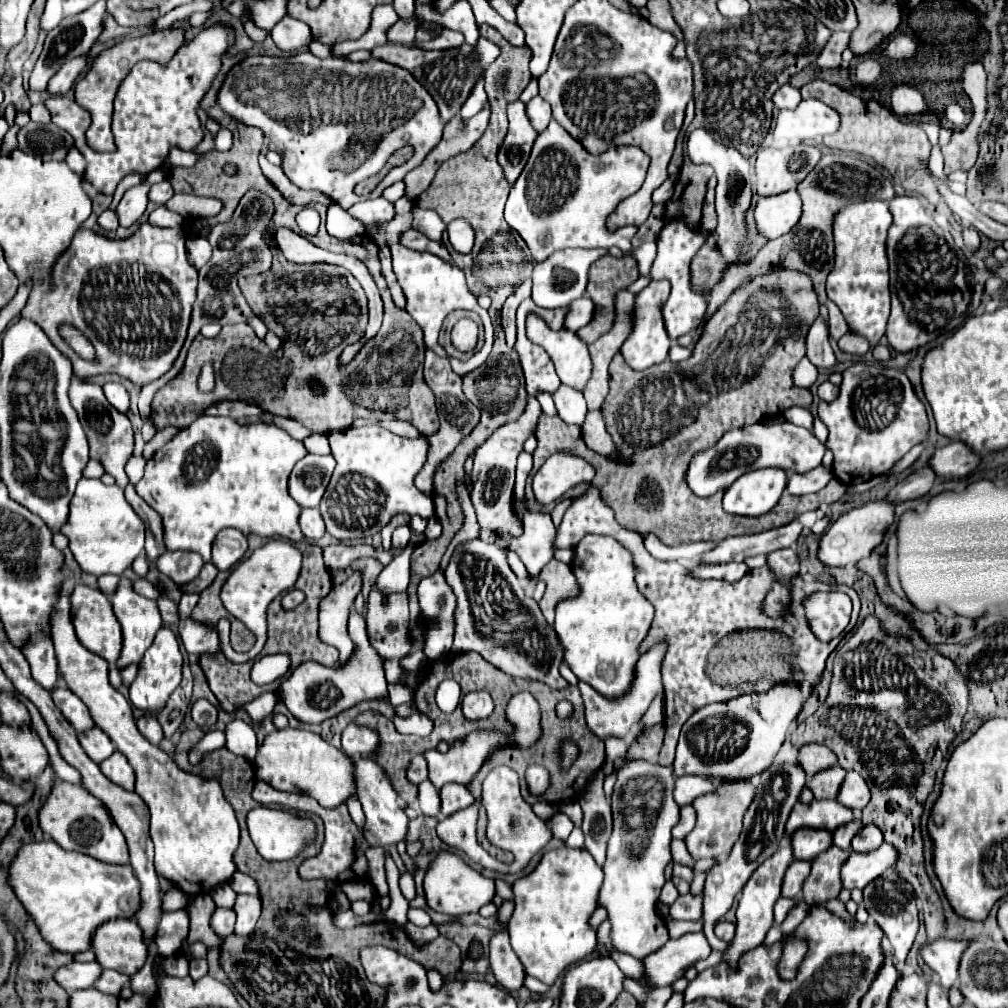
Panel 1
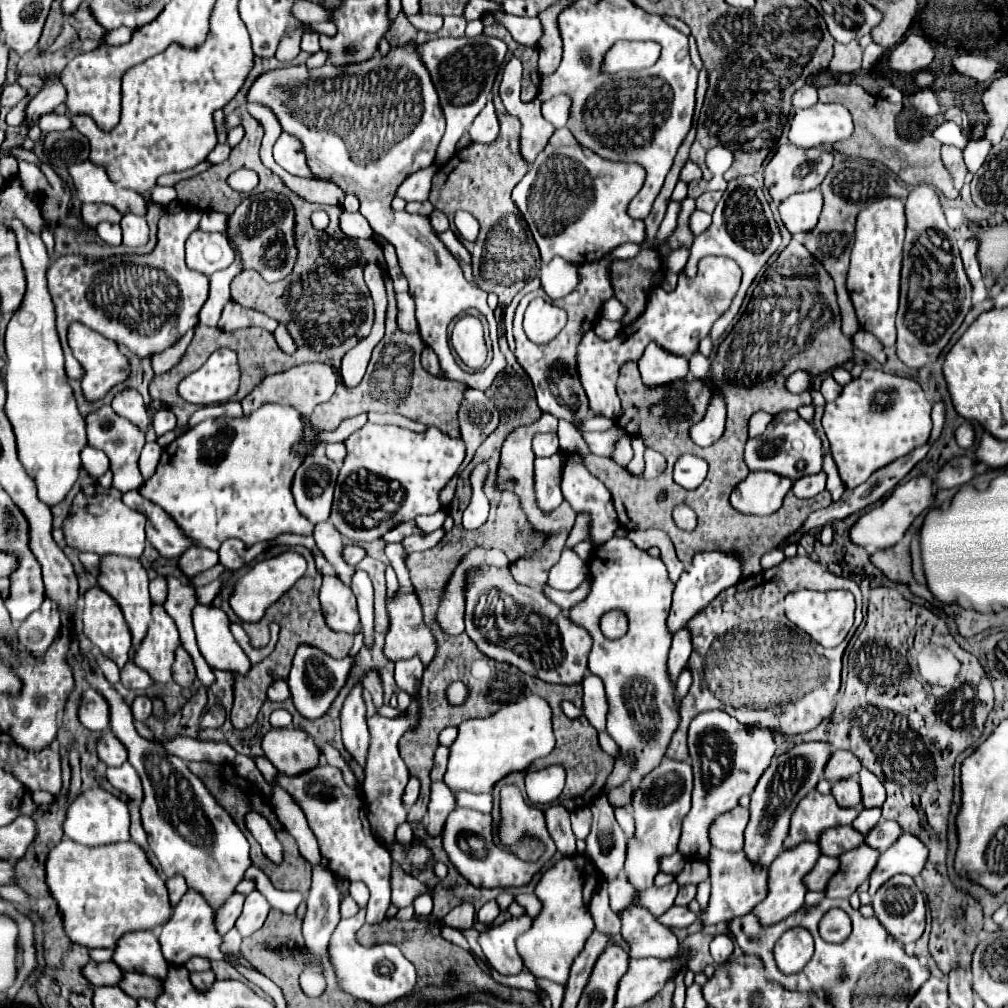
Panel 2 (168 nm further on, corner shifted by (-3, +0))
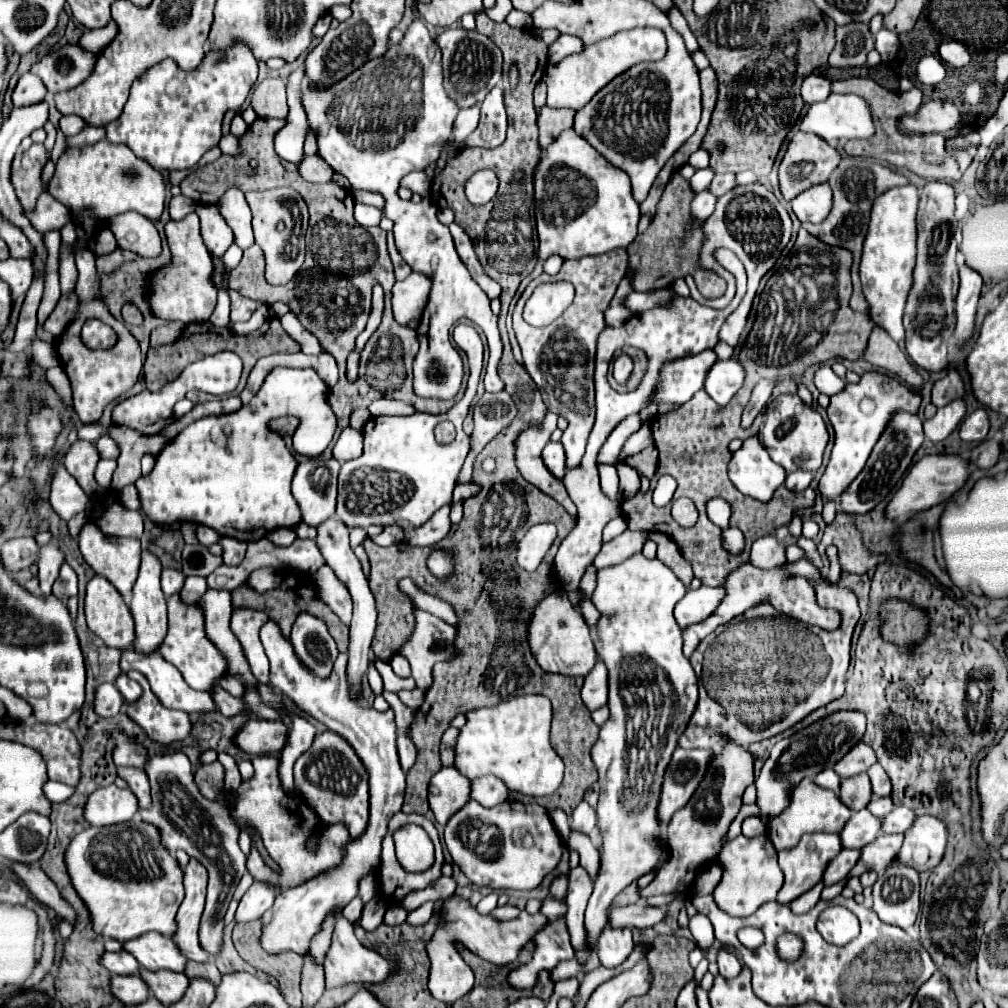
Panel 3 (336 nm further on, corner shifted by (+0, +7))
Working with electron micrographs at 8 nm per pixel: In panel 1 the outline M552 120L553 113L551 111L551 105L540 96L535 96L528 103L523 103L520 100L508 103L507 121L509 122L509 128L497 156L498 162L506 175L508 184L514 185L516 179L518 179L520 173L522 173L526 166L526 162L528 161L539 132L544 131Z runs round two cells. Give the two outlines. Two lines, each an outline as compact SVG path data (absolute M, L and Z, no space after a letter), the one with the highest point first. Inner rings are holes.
M535 96L527 103L526 111L535 131L544 131L553 120L551 105L540 96Z
M520 100L511 101L507 106L509 128L497 158L510 185L514 185L524 170L539 134L532 126L526 109L527 103Z

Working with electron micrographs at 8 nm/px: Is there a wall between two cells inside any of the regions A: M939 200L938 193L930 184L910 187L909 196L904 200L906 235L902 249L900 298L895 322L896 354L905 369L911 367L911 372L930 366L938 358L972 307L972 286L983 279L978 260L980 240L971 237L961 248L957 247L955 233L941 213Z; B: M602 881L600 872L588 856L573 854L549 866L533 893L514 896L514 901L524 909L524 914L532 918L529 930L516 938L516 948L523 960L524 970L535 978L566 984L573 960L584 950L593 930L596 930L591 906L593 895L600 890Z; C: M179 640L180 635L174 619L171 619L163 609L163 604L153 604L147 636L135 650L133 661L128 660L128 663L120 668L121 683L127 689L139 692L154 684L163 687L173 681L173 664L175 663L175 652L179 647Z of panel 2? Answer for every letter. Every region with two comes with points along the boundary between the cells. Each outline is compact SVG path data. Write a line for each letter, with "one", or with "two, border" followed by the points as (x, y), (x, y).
A: two, border (960, 248), (959, 253), (963, 268), (968, 279), (973, 284)
B: two, border (532, 893), (540, 903), (540, 909), (532, 918)
C: two, border (133, 660), (148, 675), (153, 684)

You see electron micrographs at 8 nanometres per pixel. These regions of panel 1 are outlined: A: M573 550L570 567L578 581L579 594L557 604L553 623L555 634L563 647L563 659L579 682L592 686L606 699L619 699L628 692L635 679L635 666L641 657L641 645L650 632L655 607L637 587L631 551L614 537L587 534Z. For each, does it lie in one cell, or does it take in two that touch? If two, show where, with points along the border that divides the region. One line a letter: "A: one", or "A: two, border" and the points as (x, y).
A: one

